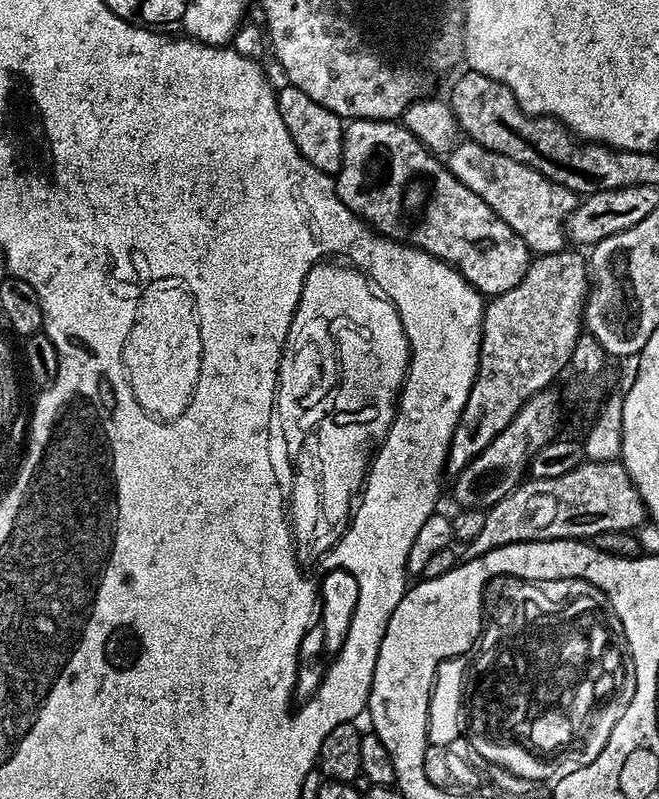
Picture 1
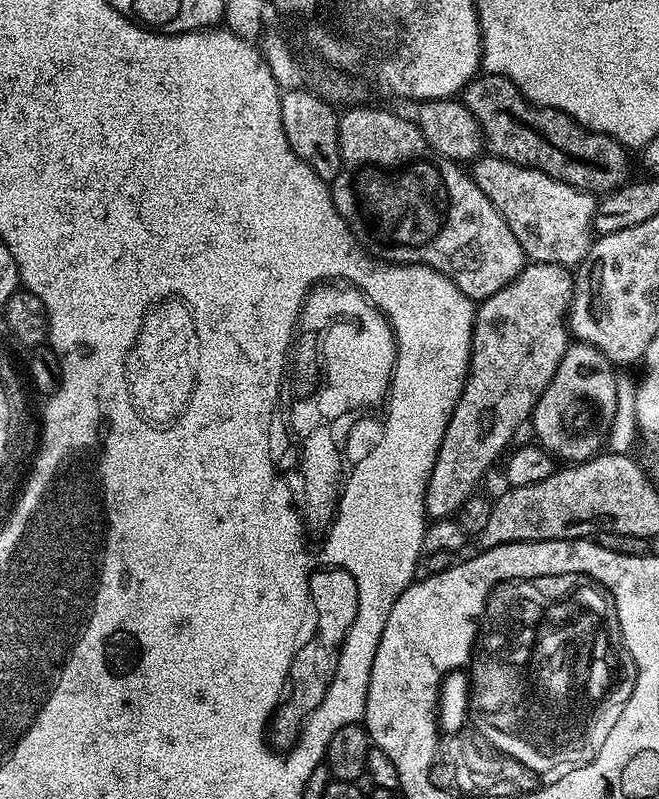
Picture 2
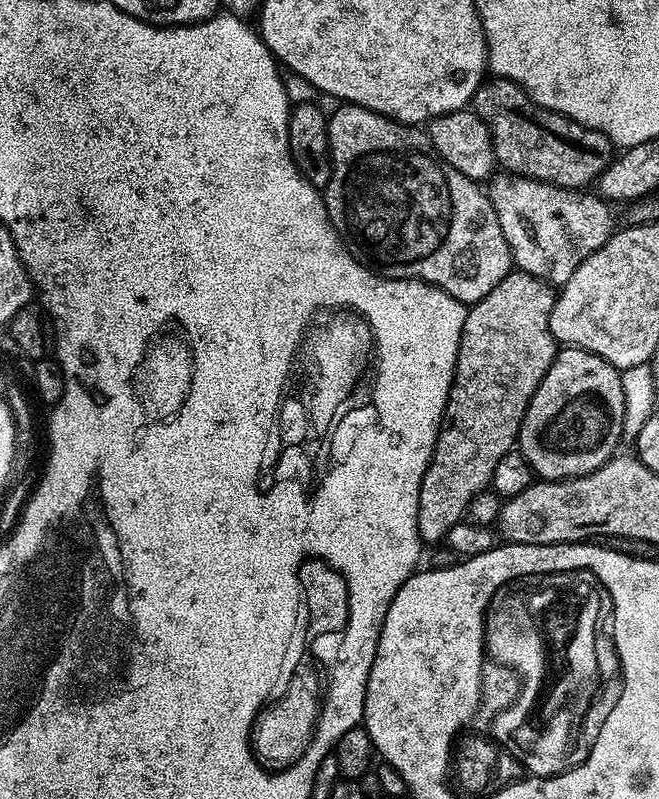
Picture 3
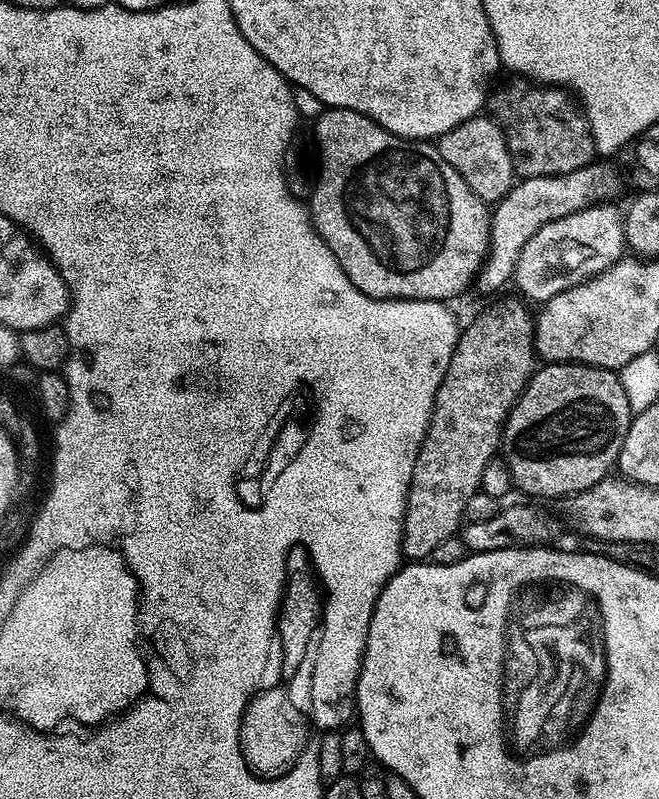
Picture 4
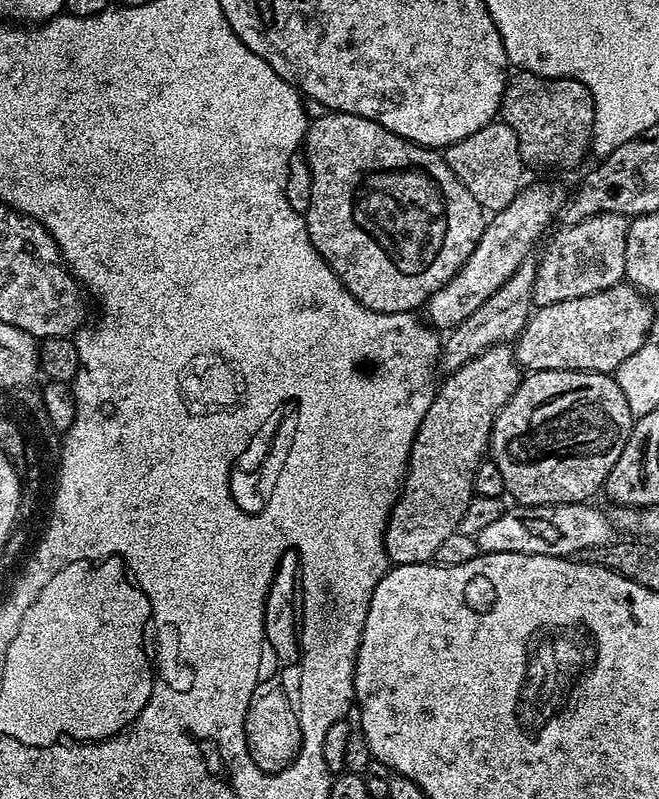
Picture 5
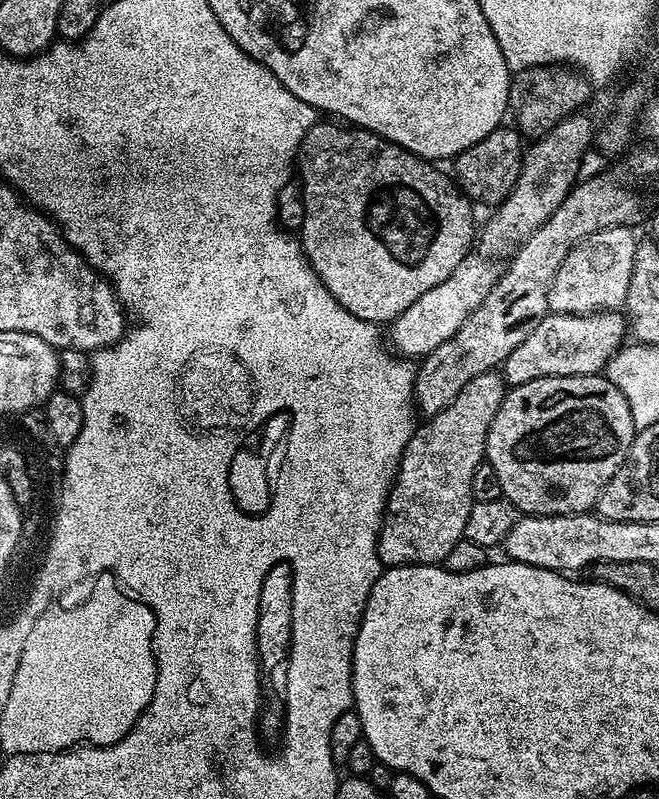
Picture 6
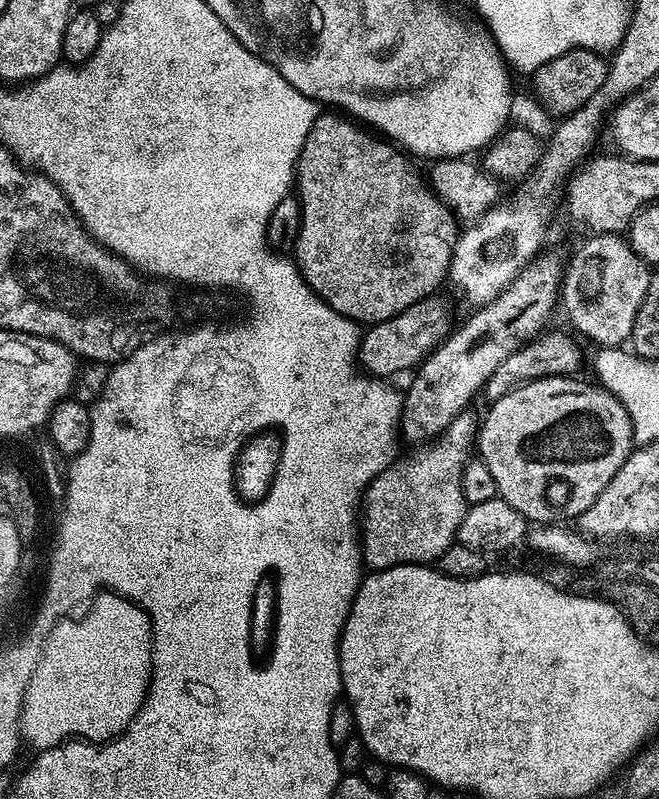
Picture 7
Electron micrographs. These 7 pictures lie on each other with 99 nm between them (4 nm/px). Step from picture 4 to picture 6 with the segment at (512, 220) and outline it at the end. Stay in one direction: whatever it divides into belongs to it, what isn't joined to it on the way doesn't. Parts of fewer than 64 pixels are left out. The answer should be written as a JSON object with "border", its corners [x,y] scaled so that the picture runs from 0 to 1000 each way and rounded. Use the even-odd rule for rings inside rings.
{"border":[[[721,318],[706,320],[689,343],[677,348],[677,353],[665,353],[659,363],[646,363],[634,378],[593,402],[595,426],[608,436],[605,439],[619,448],[642,448],[671,433],[671,428],[681,426],[707,403],[707,398],[713,398],[713,393],[731,383],[737,368],[744,368],[754,349],[756,335],[753,340],[751,333],[737,322]]]}

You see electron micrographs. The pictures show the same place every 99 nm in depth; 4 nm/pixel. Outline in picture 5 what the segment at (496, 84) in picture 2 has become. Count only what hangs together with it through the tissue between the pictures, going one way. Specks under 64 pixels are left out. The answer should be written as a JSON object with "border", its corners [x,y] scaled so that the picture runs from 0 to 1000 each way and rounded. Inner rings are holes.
{"border":[[[794,88],[781,91],[785,95],[769,101],[765,106],[765,120],[759,125],[757,149],[763,154],[774,158],[774,163],[780,163],[780,168],[789,179],[789,195],[795,200],[797,207],[803,212],[807,210],[874,210],[886,200],[886,194],[894,194],[898,183],[898,159],[901,158],[901,123],[895,118],[895,113],[889,113],[889,108],[883,108],[883,103],[876,100],[833,100],[830,95],[812,95],[807,90]]]}

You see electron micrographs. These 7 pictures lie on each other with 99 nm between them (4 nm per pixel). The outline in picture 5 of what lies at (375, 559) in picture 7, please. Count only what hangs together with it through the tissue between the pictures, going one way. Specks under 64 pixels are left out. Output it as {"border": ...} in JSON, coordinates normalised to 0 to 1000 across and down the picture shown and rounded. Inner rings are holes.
{"border":[[[754,433],[741,436],[725,448],[707,453],[678,474],[657,494],[653,513],[646,513],[646,523],[640,523],[637,537],[631,539],[625,564],[619,568],[613,605],[595,633],[595,645],[589,647],[583,686],[587,687],[590,702],[596,707],[651,705],[671,678],[695,665],[701,643],[707,643],[707,633],[713,633],[719,620],[716,610],[722,586],[736,576],[744,561],[753,519],[786,488],[792,462],[785,456],[783,442],[775,434]]]}

